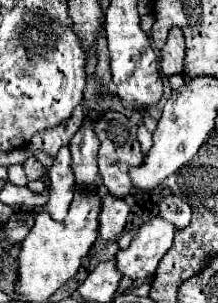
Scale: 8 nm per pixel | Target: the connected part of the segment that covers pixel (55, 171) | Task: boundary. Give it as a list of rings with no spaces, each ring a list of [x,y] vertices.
[[[63,146],[59,150],[59,154],[55,156],[55,162],[49,170],[47,204],[33,208],[33,212],[35,214],[47,212],[55,220],[65,218],[69,204],[73,200],[73,190],[75,190],[75,178],[73,178],[73,170],[71,170],[71,150],[69,150],[69,146]]]

